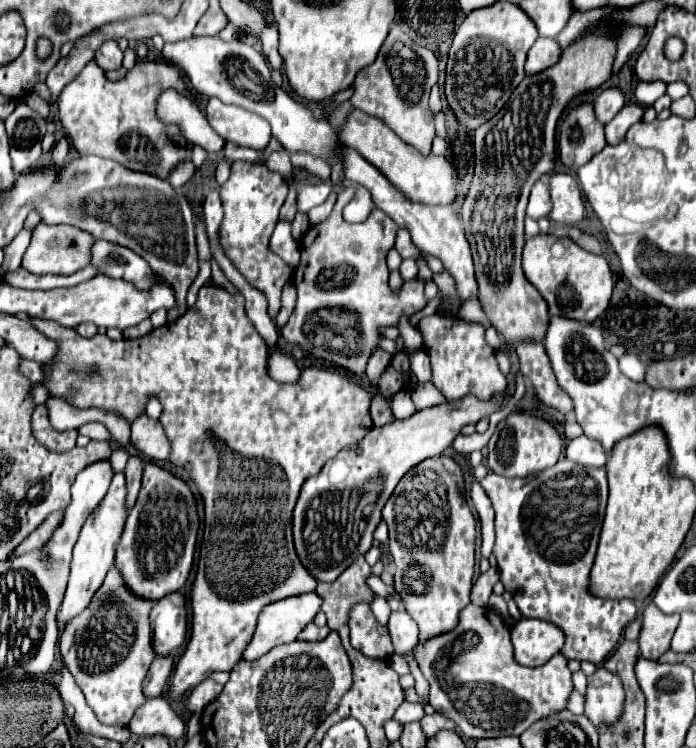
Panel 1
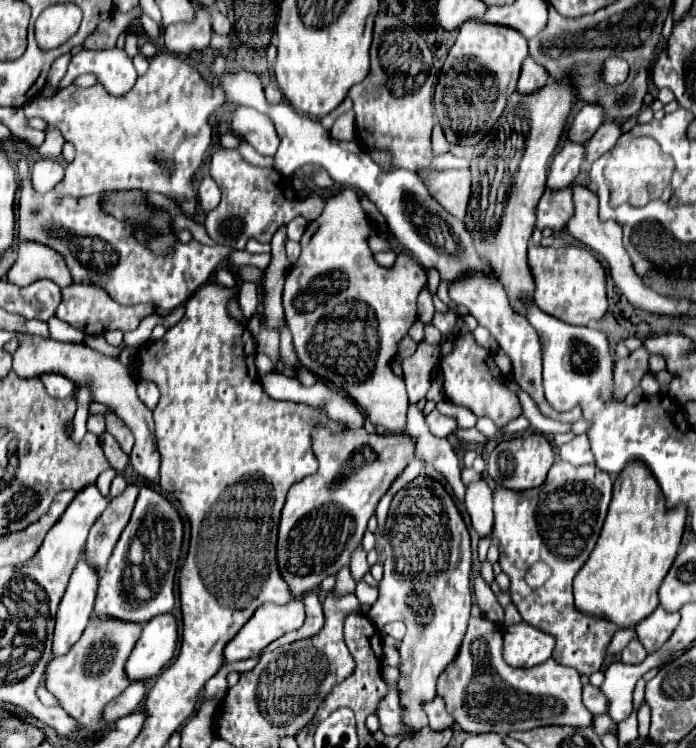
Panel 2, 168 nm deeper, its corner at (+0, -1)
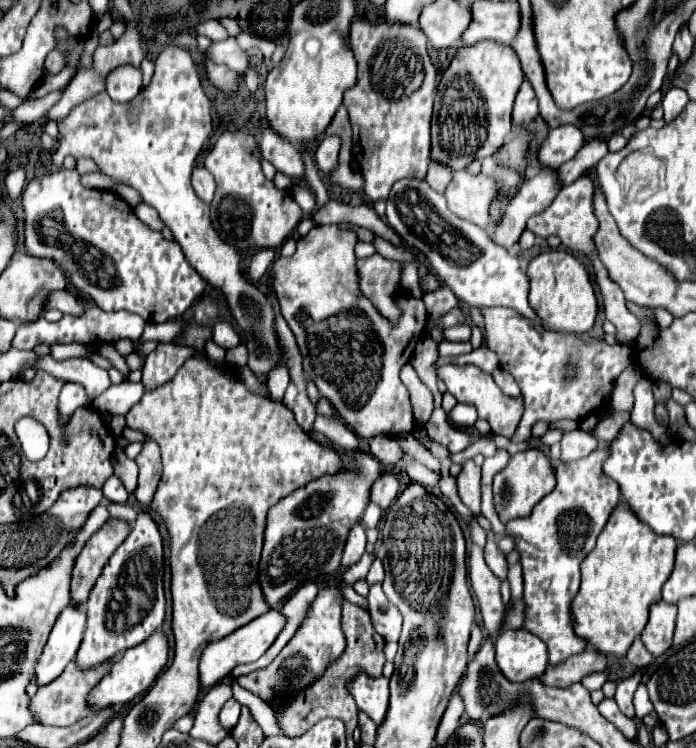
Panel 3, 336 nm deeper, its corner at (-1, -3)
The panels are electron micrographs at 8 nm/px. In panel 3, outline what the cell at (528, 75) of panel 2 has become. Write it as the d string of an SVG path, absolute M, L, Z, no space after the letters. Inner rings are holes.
M524 80L524 84L520 86L520 92L516 96L516 102L514 102L512 120L514 120L514 124L522 126L522 124L532 122L536 116L538 116L538 100L536 100L536 94L534 94L530 82Z

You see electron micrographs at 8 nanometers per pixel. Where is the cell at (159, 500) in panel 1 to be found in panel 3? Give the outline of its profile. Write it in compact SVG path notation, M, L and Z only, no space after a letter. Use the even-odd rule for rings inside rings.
M140 512L128 538L116 548L104 566L102 576L96 580L86 602L86 630L76 654L80 670L96 668L122 654L136 644L142 644L154 630L160 628L166 610L164 586L164 546L156 522L150 514Z

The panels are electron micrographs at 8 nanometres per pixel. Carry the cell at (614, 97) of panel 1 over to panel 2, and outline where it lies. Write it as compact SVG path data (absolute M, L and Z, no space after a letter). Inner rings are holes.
M585 104L577 112L577 116L575 116L575 120L569 128L567 138L571 138L573 142L587 142L603 122L603 112L601 110L603 110L603 106Z

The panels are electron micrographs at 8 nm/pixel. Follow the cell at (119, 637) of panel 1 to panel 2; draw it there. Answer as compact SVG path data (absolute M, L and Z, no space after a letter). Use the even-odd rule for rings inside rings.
M93 614L79 642L75 642L75 646L71 646L63 658L53 658L49 662L45 672L47 690L59 698L67 714L71 714L91 732L107 730L109 722L103 718L105 706L131 684L125 672L125 662L141 632L143 624L139 622L115 622L115 618L99 618L99 622L95 622Z

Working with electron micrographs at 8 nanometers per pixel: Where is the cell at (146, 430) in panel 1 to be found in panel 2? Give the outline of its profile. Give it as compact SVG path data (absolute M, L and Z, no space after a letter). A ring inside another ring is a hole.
M15 332L19 340L17 348L17 360L13 360L13 370L21 378L33 378L45 372L55 372L63 374L69 380L73 380L77 386L87 386L93 400L105 404L109 410L113 410L133 432L135 436L135 446L131 452L131 466L135 472L149 482L157 480L159 476L159 464L161 464L161 454L155 446L155 436L153 436L153 416L151 410L139 400L137 396L137 384L129 376L129 370L125 364L121 364L117 358L111 358L107 354L101 354L97 350L87 348L85 344L73 344L73 342L57 342L53 338L43 338L37 334L23 334Z

